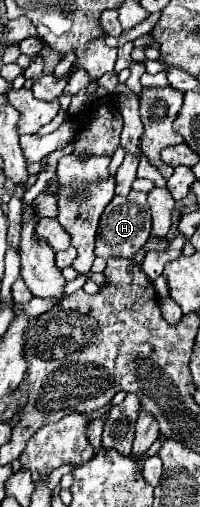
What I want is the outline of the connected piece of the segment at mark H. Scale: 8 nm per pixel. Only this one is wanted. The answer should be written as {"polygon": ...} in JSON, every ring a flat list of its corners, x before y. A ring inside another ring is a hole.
{"polygon":[[131,190,129,196,115,196,107,204,107,208,99,220,95,256,101,256,101,258,111,258,111,256,133,258,141,250,141,246,147,242,149,232,151,232,151,212,147,206,147,194]]}

